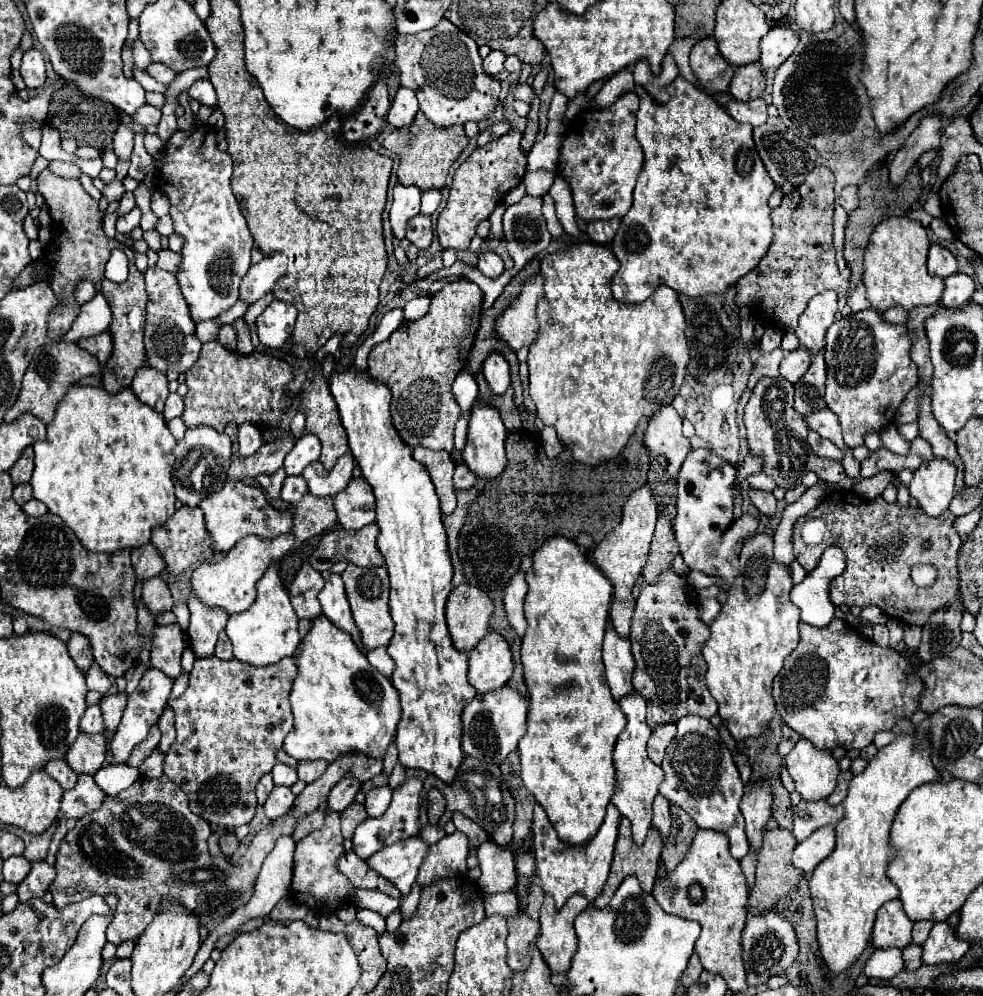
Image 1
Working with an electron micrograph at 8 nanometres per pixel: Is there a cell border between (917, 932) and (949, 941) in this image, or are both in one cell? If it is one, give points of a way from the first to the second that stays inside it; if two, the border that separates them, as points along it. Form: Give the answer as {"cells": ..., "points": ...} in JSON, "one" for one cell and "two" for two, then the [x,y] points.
{"cells":"two","points":[[922,946],[935,922]]}

